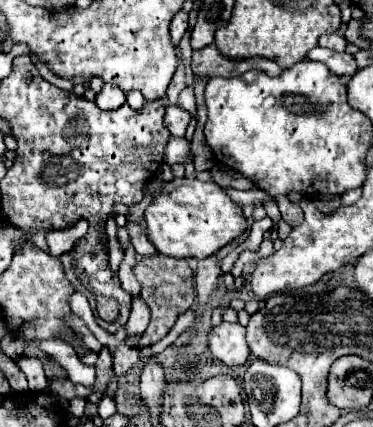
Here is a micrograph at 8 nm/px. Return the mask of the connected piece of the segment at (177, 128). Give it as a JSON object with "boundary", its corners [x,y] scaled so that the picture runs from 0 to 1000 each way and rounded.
{"boundary":[[[450,248],[445,253],[440,290],[461,319],[493,319],[504,286],[509,286],[509,267],[493,253],[483,253],[483,248]]]}

